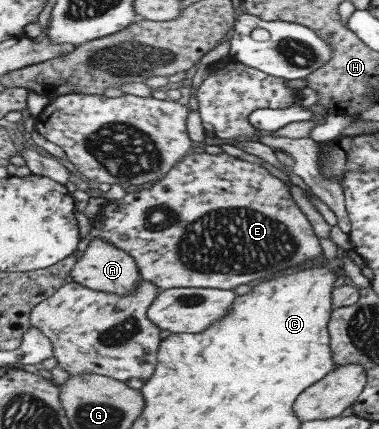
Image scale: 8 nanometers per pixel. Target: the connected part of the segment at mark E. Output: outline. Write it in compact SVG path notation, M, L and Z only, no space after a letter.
M190 152L150 188L107 201L99 208L97 218L101 227L94 231L96 236L130 255L141 280L162 290L200 287L232 290L240 284L270 280L288 270L294 272L304 262L318 260L322 252L312 224L290 196L289 187L260 165L224 152L214 155Z

